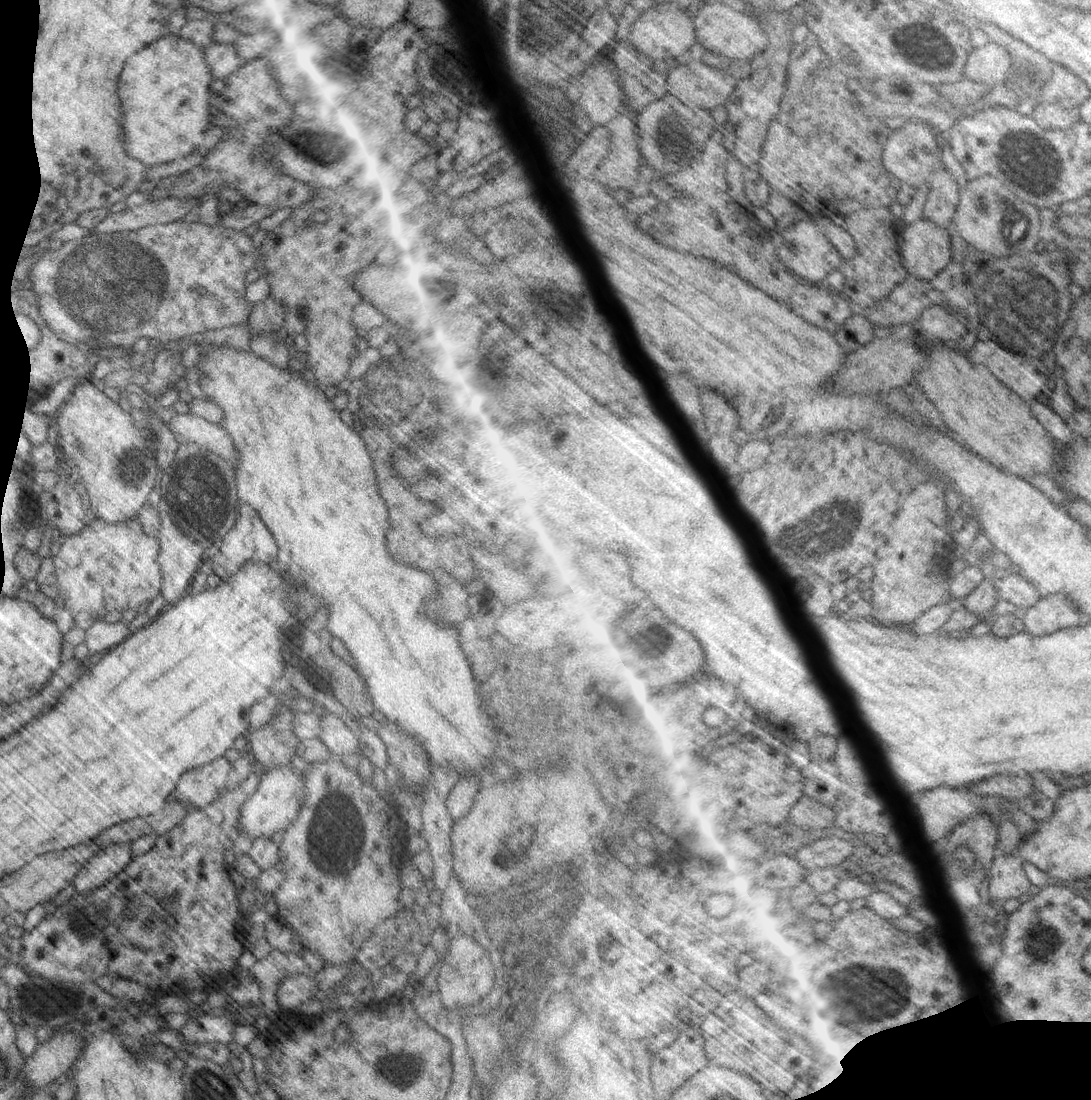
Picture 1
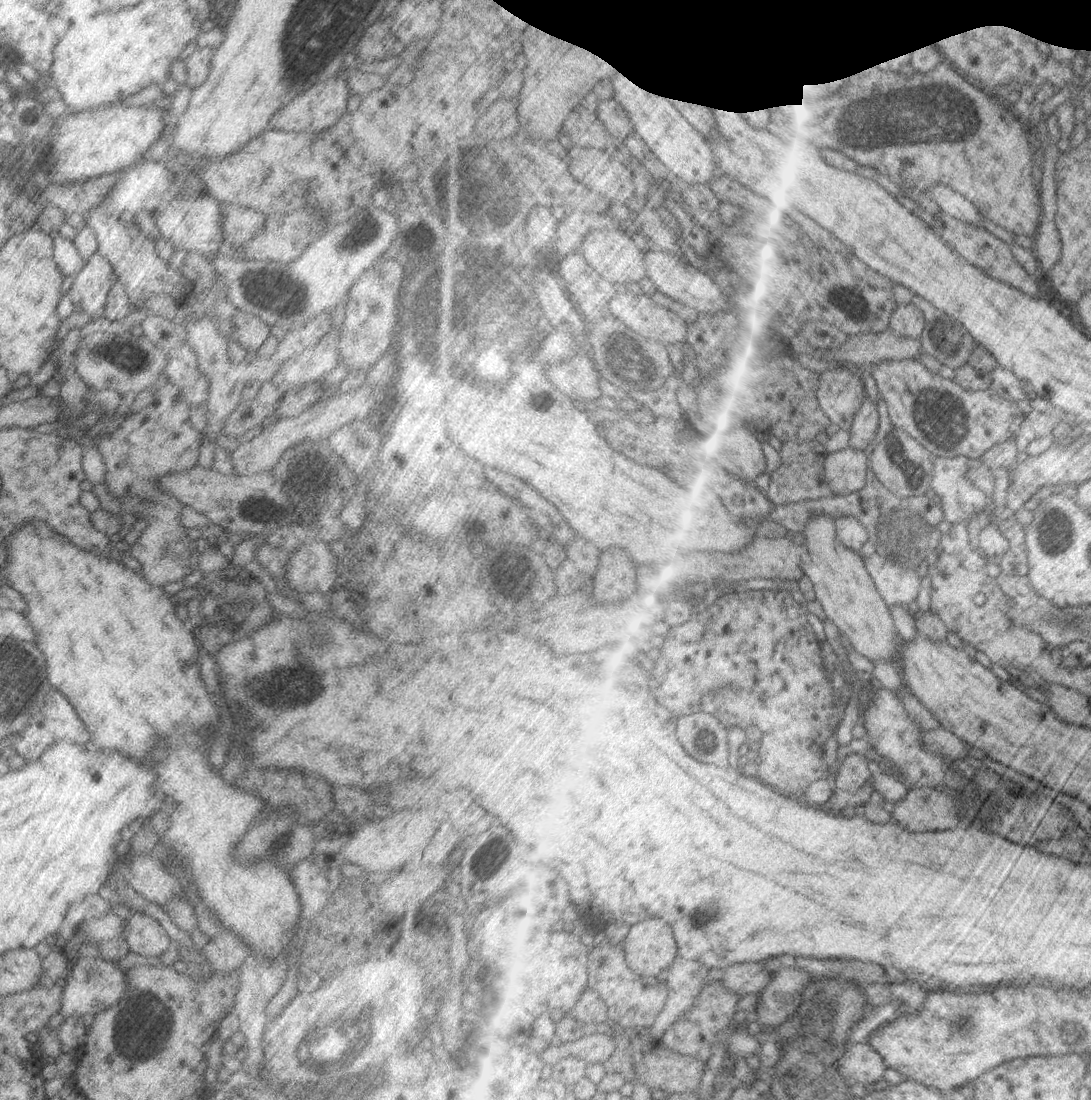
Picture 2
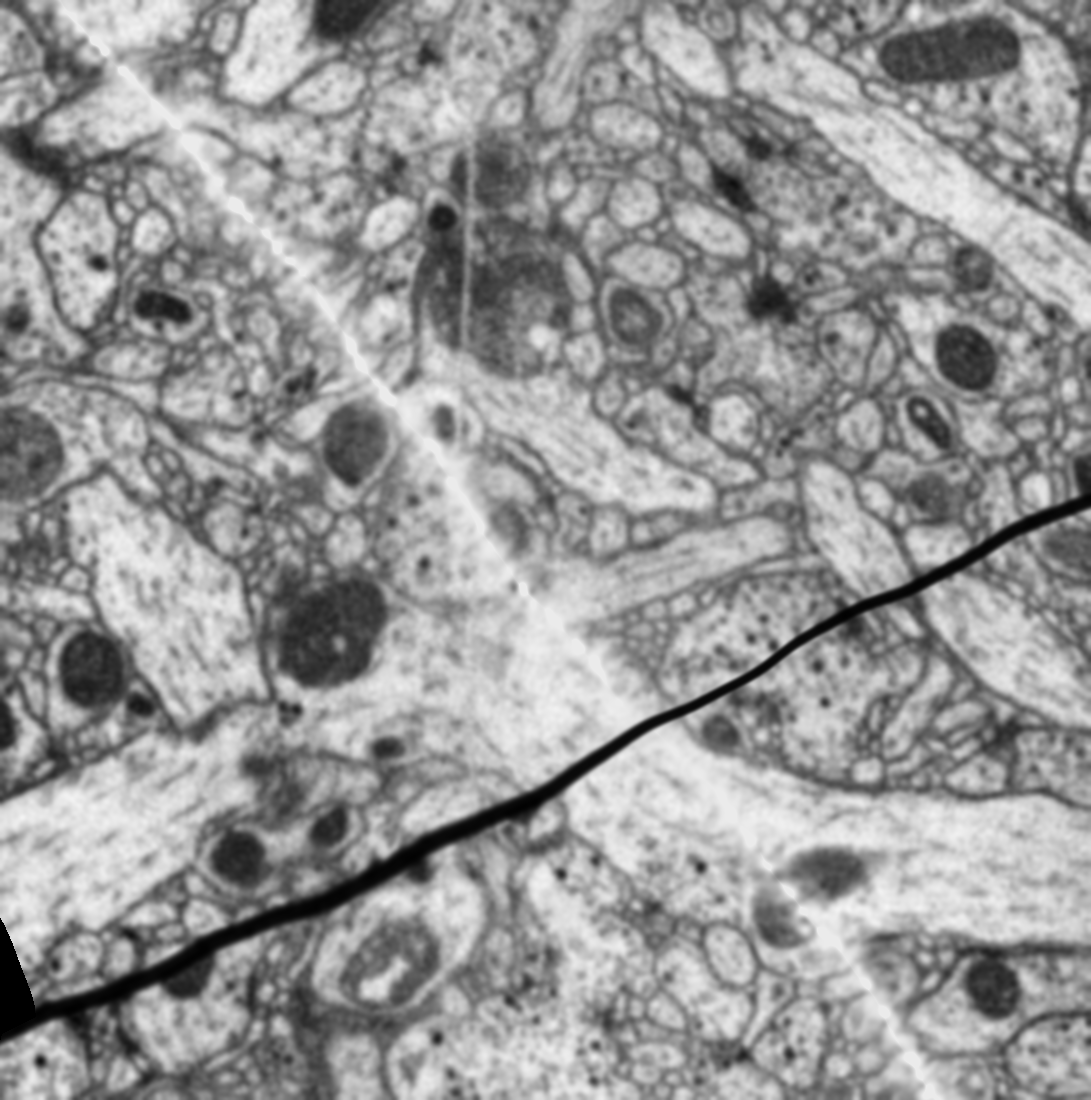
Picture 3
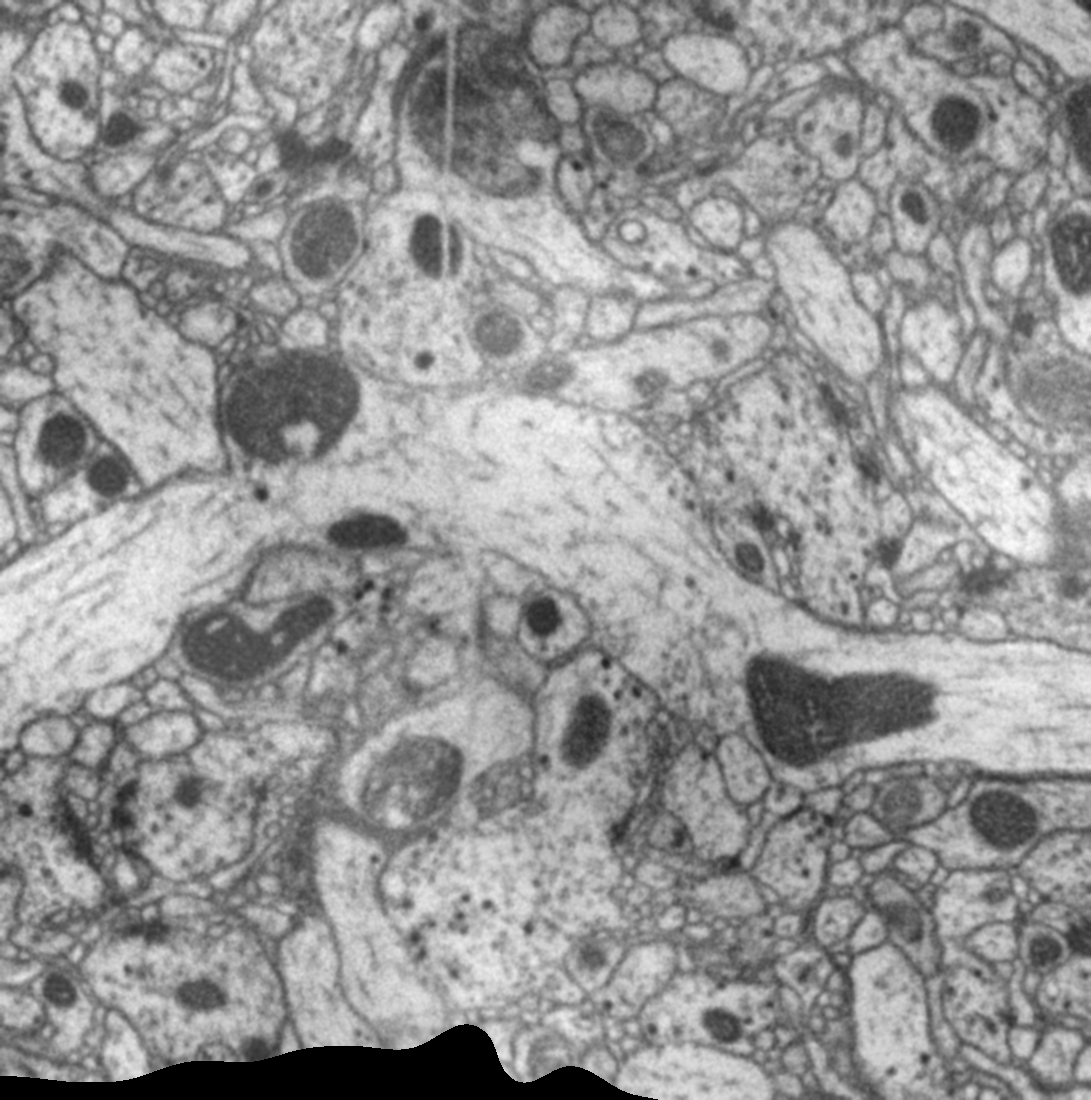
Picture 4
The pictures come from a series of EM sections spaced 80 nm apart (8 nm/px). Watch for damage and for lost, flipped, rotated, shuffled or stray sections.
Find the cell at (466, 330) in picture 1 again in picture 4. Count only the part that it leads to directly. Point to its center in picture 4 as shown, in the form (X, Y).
(305, 329)

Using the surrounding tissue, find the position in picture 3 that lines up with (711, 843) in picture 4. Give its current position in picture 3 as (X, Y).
(707, 1026)

